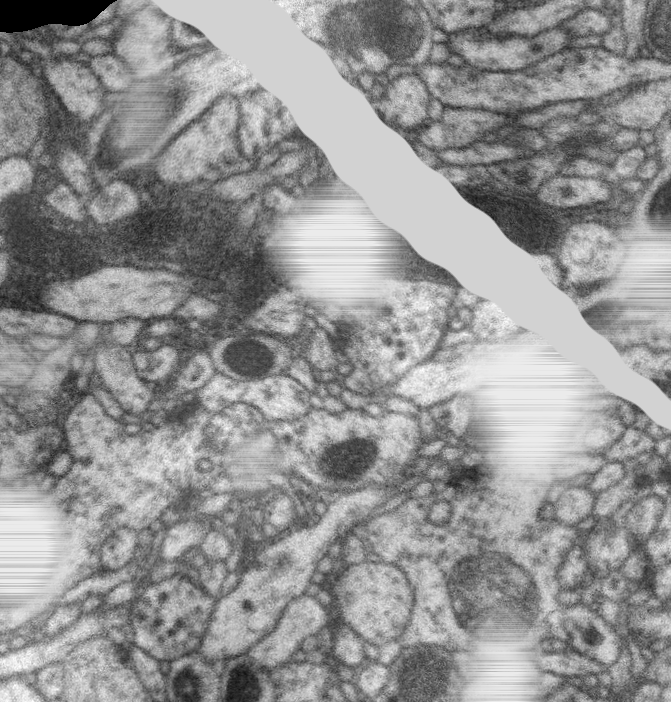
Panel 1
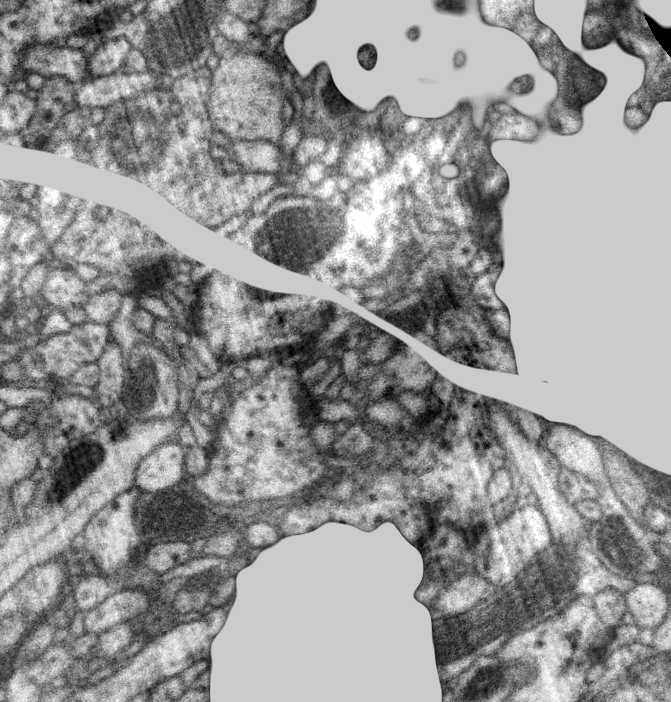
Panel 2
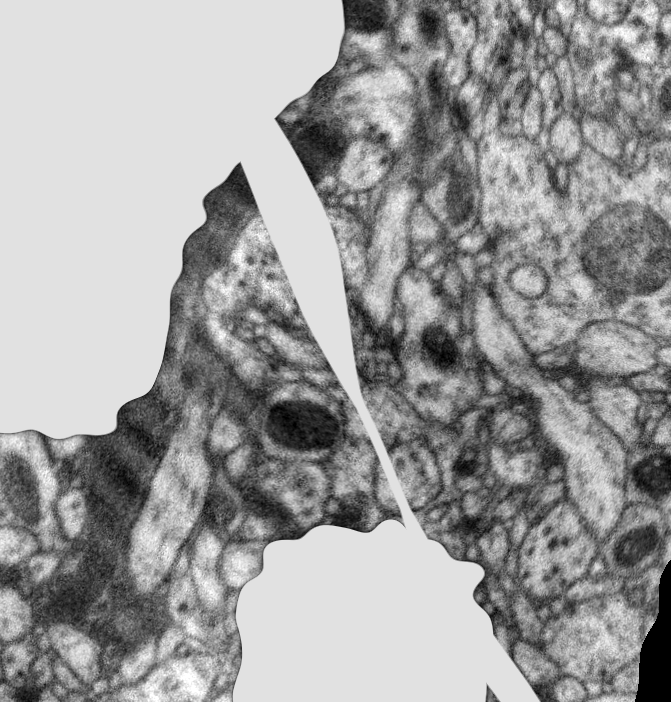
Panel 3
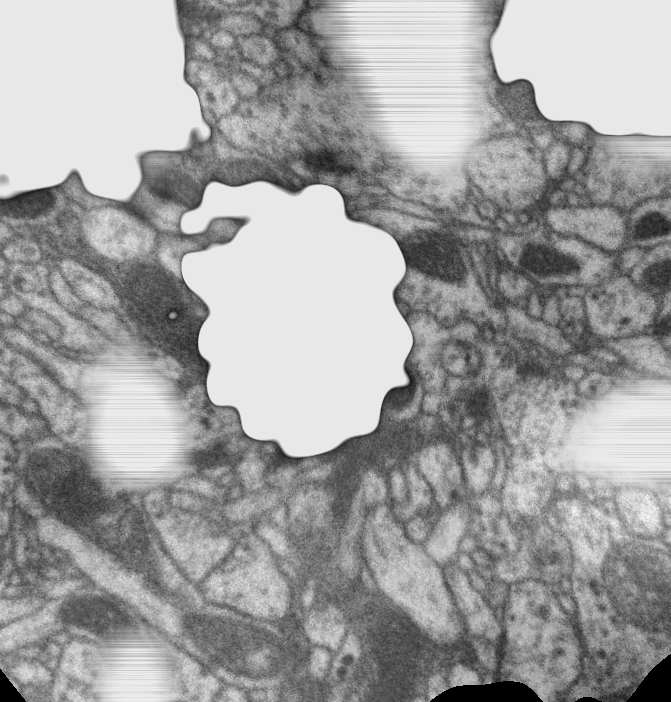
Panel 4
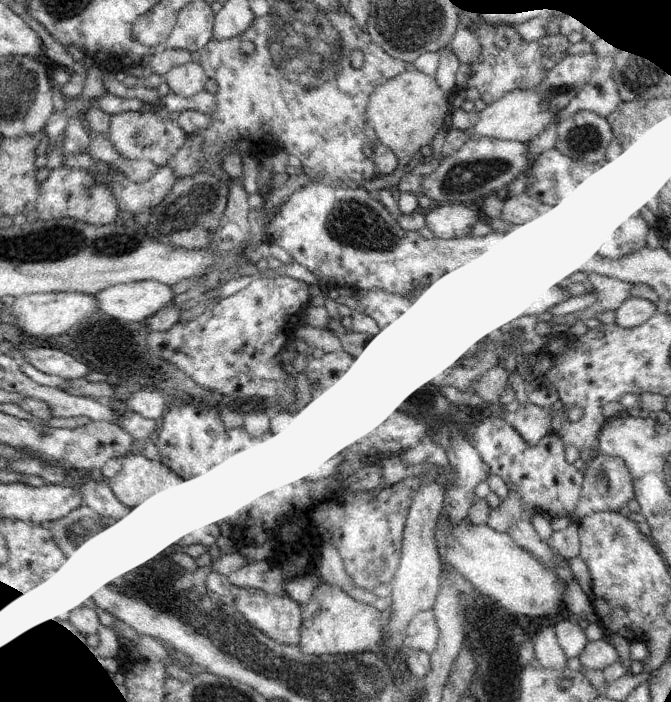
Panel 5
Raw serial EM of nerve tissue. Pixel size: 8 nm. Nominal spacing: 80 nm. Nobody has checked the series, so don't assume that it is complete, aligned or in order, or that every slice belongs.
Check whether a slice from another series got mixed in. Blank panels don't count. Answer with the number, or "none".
none

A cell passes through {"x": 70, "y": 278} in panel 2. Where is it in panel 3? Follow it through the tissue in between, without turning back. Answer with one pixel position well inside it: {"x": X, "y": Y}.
{"x": 566, "y": 140}

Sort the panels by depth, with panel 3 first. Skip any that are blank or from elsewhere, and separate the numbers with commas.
3, 1, 4, 5, 2

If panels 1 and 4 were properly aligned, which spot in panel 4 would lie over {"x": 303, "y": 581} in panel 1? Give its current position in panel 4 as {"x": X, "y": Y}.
{"x": 535, "y": 235}

